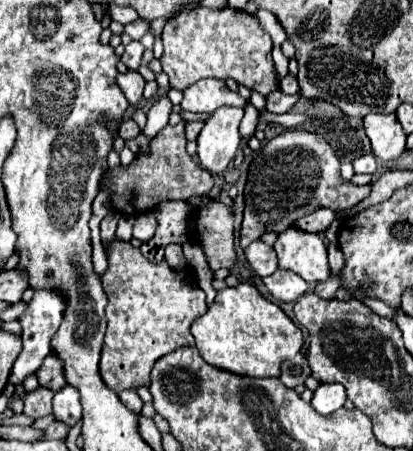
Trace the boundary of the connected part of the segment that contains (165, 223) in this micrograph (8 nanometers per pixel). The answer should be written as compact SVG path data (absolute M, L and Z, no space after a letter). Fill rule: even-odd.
M168 201L154 210L158 220L154 238L140 246L142 254L150 262L160 262L164 258L164 248L168 244L184 244L189 239L188 220L192 209L187 202Z

